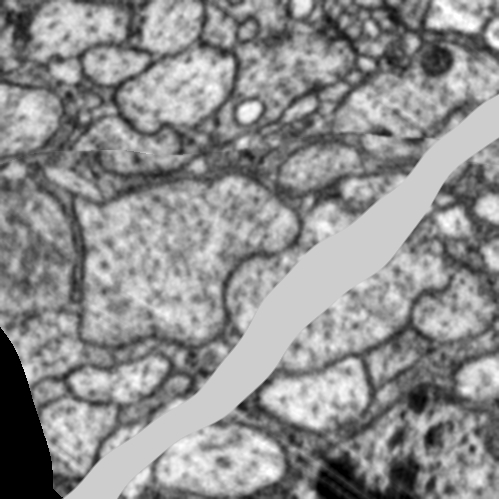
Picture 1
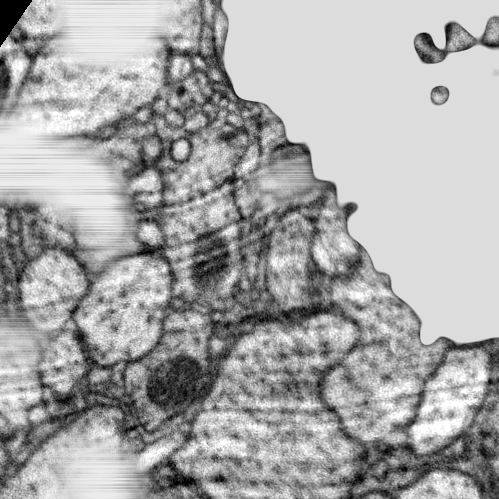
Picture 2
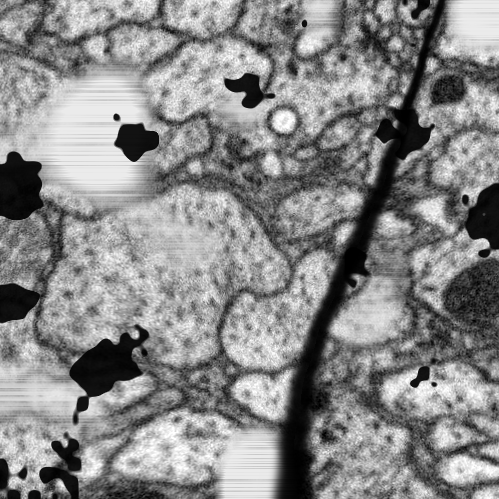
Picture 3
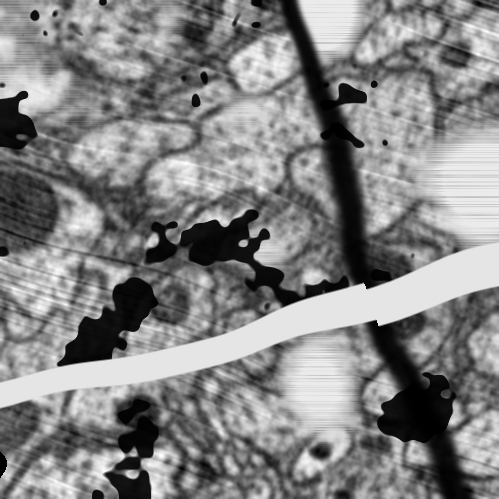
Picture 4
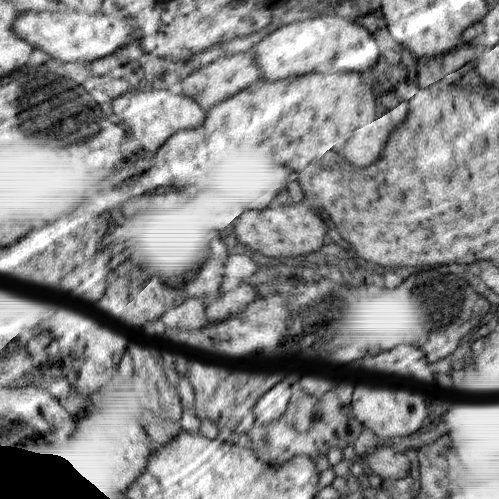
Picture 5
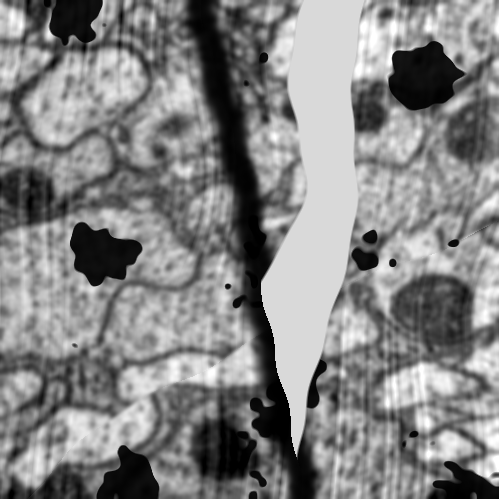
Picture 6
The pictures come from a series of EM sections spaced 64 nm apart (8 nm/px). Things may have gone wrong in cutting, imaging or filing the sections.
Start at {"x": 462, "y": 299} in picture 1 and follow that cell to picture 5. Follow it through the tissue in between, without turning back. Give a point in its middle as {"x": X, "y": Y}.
{"x": 173, "y": 111}

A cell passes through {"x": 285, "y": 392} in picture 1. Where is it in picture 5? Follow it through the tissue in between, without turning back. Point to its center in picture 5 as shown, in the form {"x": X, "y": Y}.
{"x": 324, "y": 43}

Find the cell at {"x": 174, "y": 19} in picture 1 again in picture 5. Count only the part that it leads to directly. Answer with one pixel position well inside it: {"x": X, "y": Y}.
{"x": 388, "y": 403}

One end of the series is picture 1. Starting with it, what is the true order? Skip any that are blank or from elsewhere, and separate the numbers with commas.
1, 3, 4, 6, 2, 5

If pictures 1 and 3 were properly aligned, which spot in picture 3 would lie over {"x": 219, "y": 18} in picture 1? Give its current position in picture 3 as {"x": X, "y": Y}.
{"x": 261, "y": 9}

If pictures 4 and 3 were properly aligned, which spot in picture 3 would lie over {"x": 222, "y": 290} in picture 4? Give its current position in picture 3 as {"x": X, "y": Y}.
{"x": 354, "y": 174}

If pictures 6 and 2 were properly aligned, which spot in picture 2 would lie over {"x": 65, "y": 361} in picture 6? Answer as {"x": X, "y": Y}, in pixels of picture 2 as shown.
{"x": 347, "y": 486}

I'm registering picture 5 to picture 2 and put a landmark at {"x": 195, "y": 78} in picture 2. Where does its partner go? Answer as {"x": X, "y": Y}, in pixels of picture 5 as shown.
{"x": 147, "y": 394}

